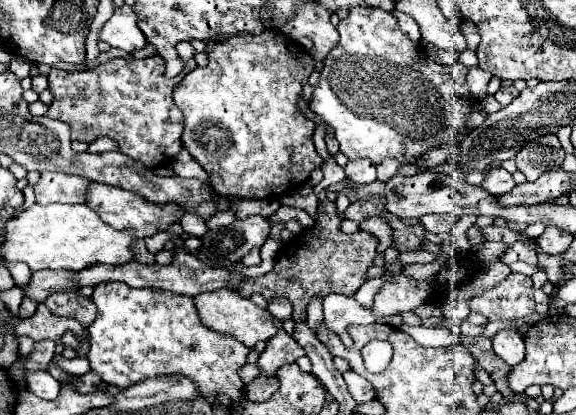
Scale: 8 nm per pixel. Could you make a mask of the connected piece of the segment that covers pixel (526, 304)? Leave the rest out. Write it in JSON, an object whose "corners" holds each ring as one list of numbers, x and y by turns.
{"corners":[[510,274,498,286,494,286,492,290,470,298,468,308,472,312,482,314,488,322,494,322,494,320,516,320,516,318,522,318,522,316,528,316,528,314,534,312,533,293,533,283,530,277,524,276,524,274]]}

